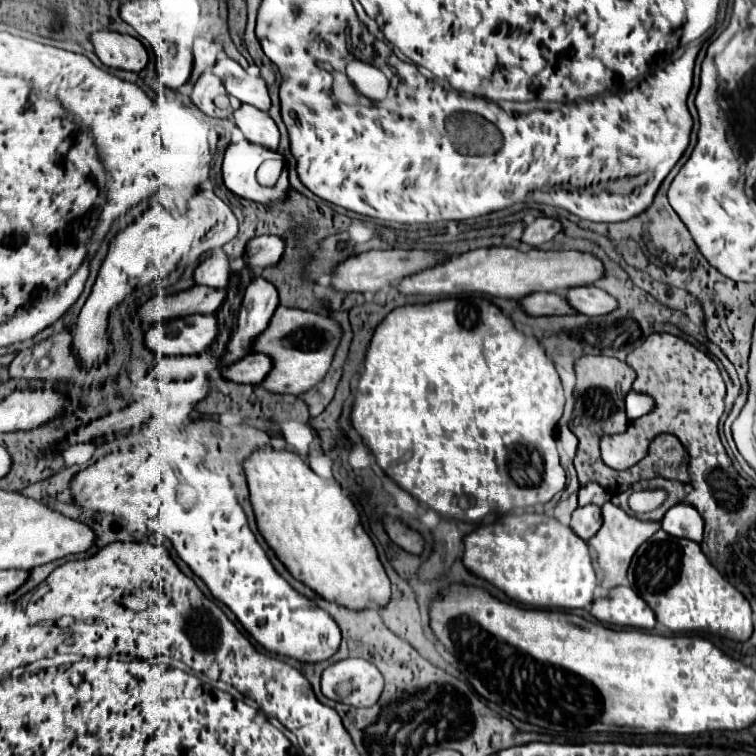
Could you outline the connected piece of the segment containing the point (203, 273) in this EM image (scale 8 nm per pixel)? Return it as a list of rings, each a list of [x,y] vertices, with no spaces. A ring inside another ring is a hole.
[[[217,249],[217,251],[213,251],[213,255],[209,255],[195,269],[195,283],[197,285],[209,285],[209,287],[221,289],[221,287],[229,285],[231,273],[233,273],[231,259],[227,257],[227,253],[223,249]]]

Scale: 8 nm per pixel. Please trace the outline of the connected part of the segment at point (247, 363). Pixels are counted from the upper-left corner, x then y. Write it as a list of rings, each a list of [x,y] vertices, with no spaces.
[[[249,353],[249,355],[245,355],[245,359],[241,363],[237,363],[237,367],[229,367],[229,371],[225,371],[223,377],[229,381],[235,381],[235,383],[259,385],[259,383],[263,383],[263,379],[269,375],[271,369],[273,369],[273,361],[269,355]]]

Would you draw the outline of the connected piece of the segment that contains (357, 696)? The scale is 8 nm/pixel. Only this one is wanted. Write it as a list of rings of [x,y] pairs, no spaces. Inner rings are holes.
[[[349,657],[323,671],[321,691],[325,697],[351,707],[371,707],[383,691],[383,677],[373,663]]]

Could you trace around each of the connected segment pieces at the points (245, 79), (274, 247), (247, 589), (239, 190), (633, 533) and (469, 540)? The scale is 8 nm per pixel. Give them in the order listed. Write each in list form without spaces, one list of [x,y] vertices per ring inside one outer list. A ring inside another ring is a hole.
[[[219,57],[211,71],[223,81],[229,95],[233,95],[241,103],[253,105],[261,111],[269,111],[271,99],[269,99],[265,81],[261,77],[249,77],[243,71],[243,67],[229,57]]]
[[[263,235],[257,239],[251,239],[247,243],[247,251],[243,259],[249,259],[253,267],[263,269],[269,265],[277,265],[281,255],[285,251],[285,241],[279,239],[277,235]]]
[[[161,437],[157,441],[133,445],[127,453],[115,451],[105,455],[87,469],[79,471],[71,479],[69,491],[81,509],[113,513],[133,523],[145,523],[151,533],[163,533],[173,543],[177,555],[189,565],[189,569],[199,579],[203,579],[213,597],[225,603],[241,621],[245,631],[255,637],[255,641],[261,643],[267,651],[307,663],[329,659],[341,643],[341,629],[327,611],[323,611],[313,599],[295,591],[275,571],[267,553],[257,543],[253,531],[247,525],[245,511],[235,497],[231,481],[207,469],[201,461],[203,453],[205,445],[195,439]]]
[[[239,141],[231,143],[225,151],[223,159],[223,181],[229,191],[235,195],[255,201],[255,203],[277,203],[285,201],[289,197],[289,181],[287,181],[287,171],[279,177],[275,187],[261,187],[255,179],[255,173],[259,165],[265,159],[275,159],[281,157],[275,151],[269,151],[261,145],[249,143],[249,141]]]
[[[605,503],[603,505],[603,527],[589,541],[589,545],[593,545],[593,549],[597,551],[597,561],[599,561],[601,569],[605,571],[605,579],[601,583],[605,589],[613,589],[613,587],[619,587],[619,585],[625,585],[627,583],[627,570],[629,569],[633,553],[659,527],[661,525],[657,521],[639,521],[639,519],[627,515],[623,509],[615,507],[613,503]]]
[[[523,513],[503,515],[495,525],[481,525],[465,537],[463,565],[493,583],[511,601],[535,609],[583,609],[593,603],[597,587],[587,543],[557,519]]]

